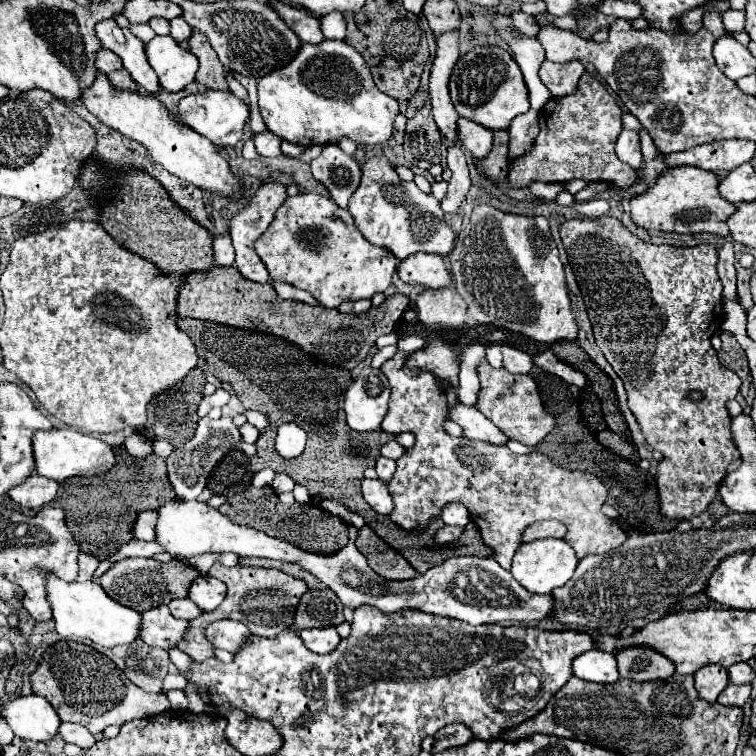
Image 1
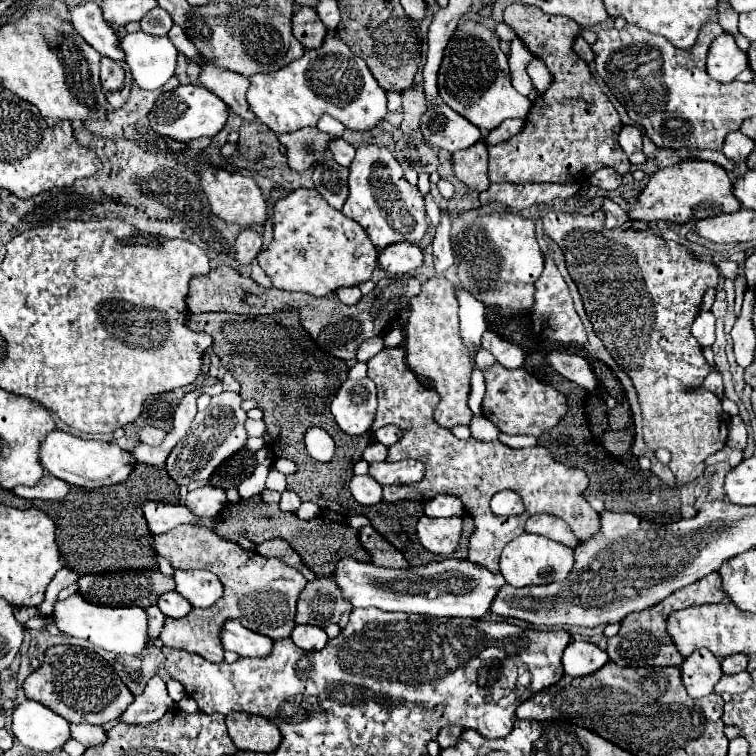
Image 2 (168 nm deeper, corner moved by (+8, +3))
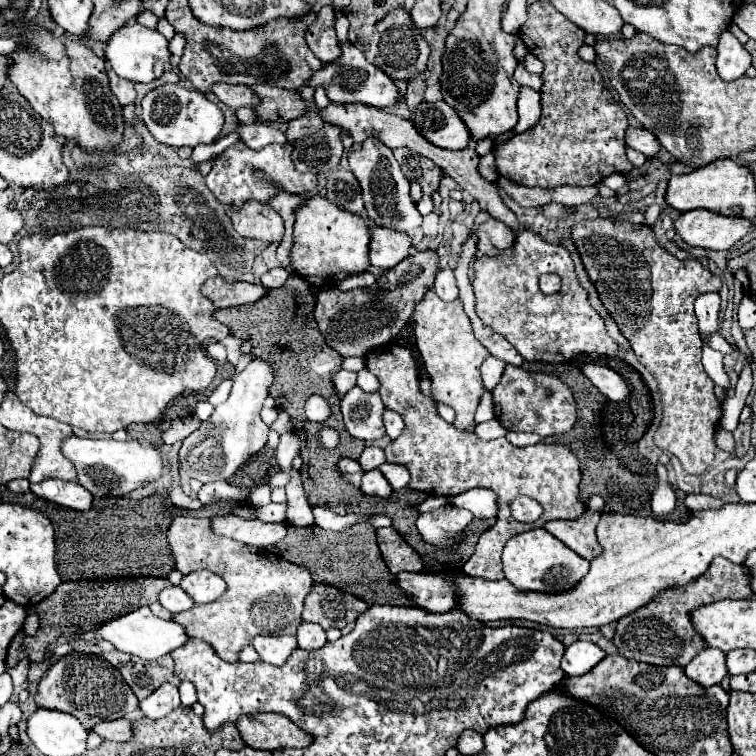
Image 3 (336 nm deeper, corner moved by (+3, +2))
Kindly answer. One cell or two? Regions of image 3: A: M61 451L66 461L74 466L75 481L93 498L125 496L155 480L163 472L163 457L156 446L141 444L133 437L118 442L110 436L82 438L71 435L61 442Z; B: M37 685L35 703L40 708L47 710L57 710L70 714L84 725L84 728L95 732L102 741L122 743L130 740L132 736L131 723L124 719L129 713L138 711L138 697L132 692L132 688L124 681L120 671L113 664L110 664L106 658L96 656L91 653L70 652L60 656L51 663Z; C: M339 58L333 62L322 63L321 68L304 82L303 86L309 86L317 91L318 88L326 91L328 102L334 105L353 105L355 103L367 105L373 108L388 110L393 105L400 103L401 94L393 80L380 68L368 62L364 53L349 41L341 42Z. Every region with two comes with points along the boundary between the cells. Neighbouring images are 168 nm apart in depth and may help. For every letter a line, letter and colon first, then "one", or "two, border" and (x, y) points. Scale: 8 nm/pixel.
A: one
B: two, border (123, 718), (98, 721), (91, 730)
C: one

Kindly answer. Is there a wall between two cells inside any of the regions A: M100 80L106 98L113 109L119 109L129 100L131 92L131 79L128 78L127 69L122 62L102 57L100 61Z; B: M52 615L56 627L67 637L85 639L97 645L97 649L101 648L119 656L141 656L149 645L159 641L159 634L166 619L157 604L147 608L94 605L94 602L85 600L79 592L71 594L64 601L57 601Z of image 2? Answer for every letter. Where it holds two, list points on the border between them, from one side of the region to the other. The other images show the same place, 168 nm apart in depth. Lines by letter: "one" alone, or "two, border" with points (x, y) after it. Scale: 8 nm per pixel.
A: two, border (128, 78), (119, 89), (106, 92)
B: two, border (145, 608), (147, 630), (155, 642)

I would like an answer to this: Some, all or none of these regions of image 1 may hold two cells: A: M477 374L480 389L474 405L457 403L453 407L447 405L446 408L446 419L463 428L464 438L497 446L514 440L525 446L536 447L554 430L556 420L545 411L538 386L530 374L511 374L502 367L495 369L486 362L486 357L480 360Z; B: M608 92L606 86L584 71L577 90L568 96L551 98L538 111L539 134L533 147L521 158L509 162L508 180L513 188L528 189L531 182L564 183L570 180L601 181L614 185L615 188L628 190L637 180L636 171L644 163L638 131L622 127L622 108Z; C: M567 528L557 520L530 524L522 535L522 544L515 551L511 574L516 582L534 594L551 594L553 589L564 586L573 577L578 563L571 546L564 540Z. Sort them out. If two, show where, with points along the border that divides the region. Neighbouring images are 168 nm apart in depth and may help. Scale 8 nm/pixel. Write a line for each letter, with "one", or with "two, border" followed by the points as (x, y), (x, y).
A: two, border (473, 406), (483, 413), (509, 439)
B: two, border (624, 129), (616, 137), (614, 152), (621, 161), (628, 164), (634, 170)
C: two, border (563, 539), (542, 537), (522, 543)

